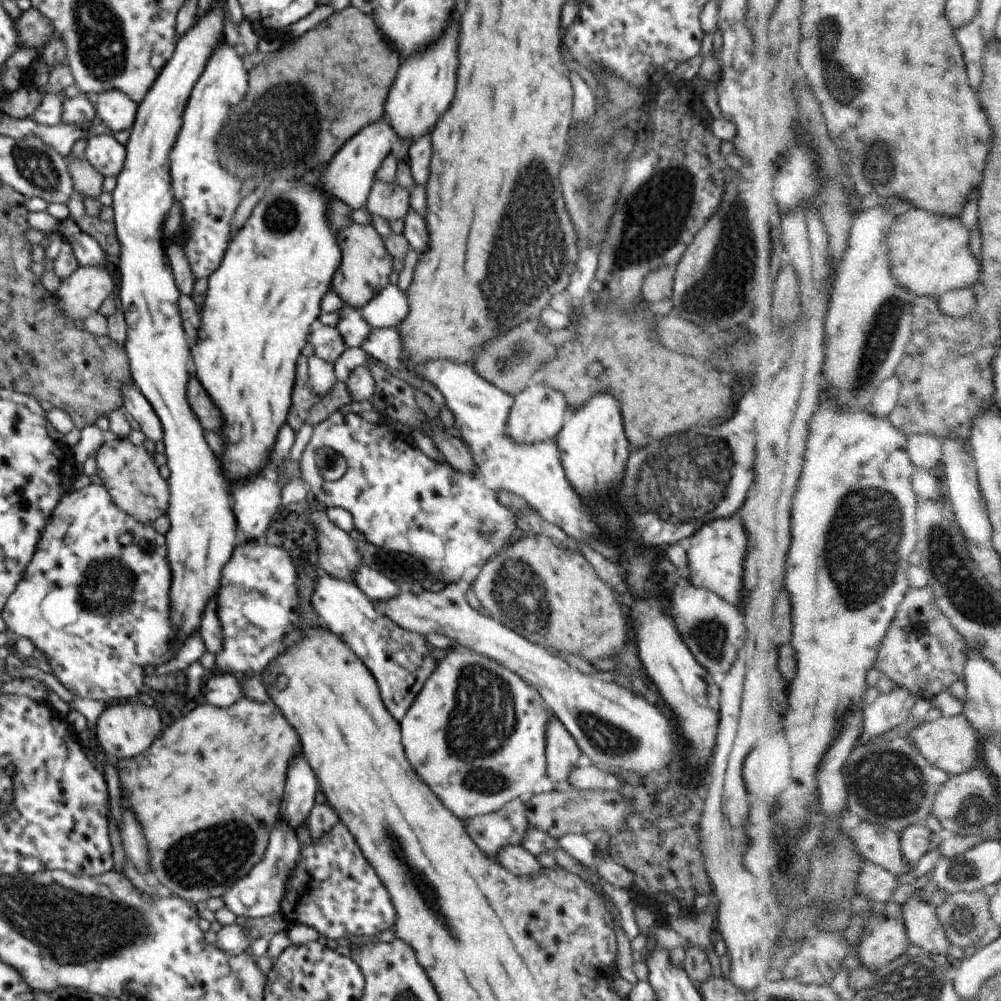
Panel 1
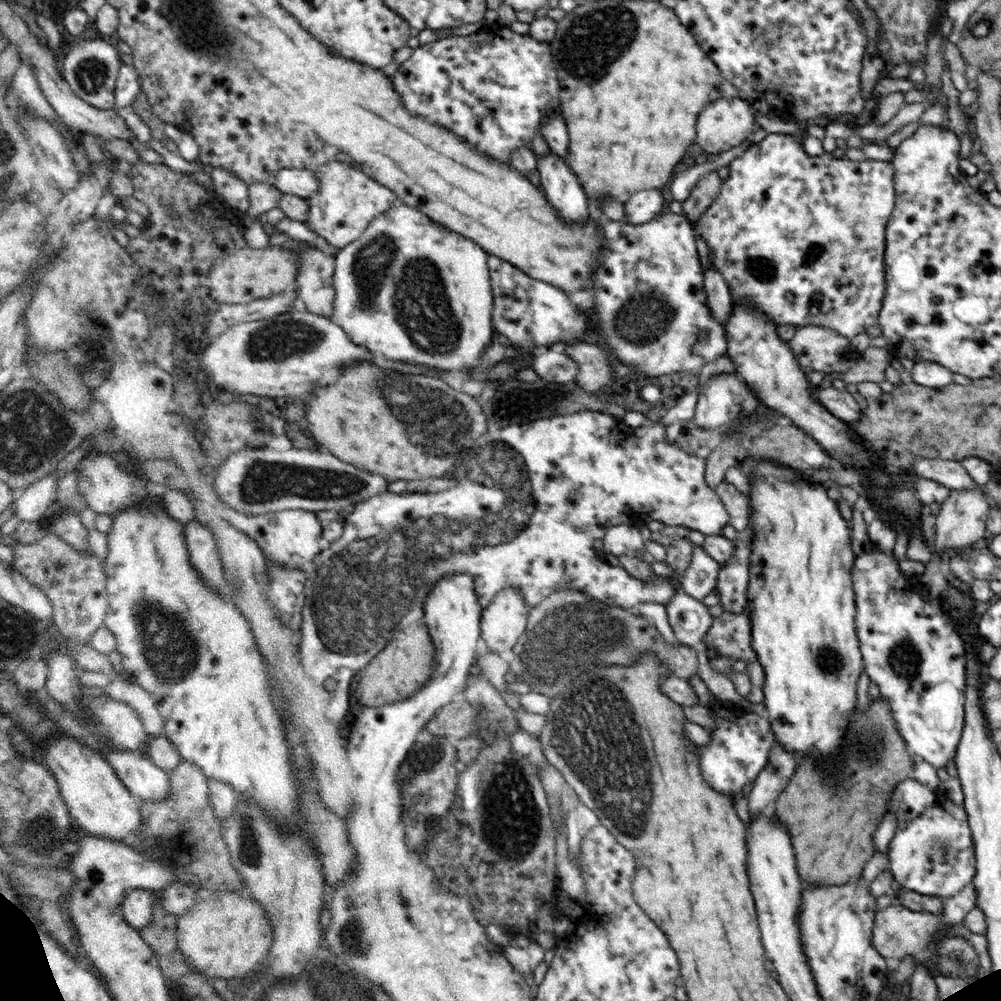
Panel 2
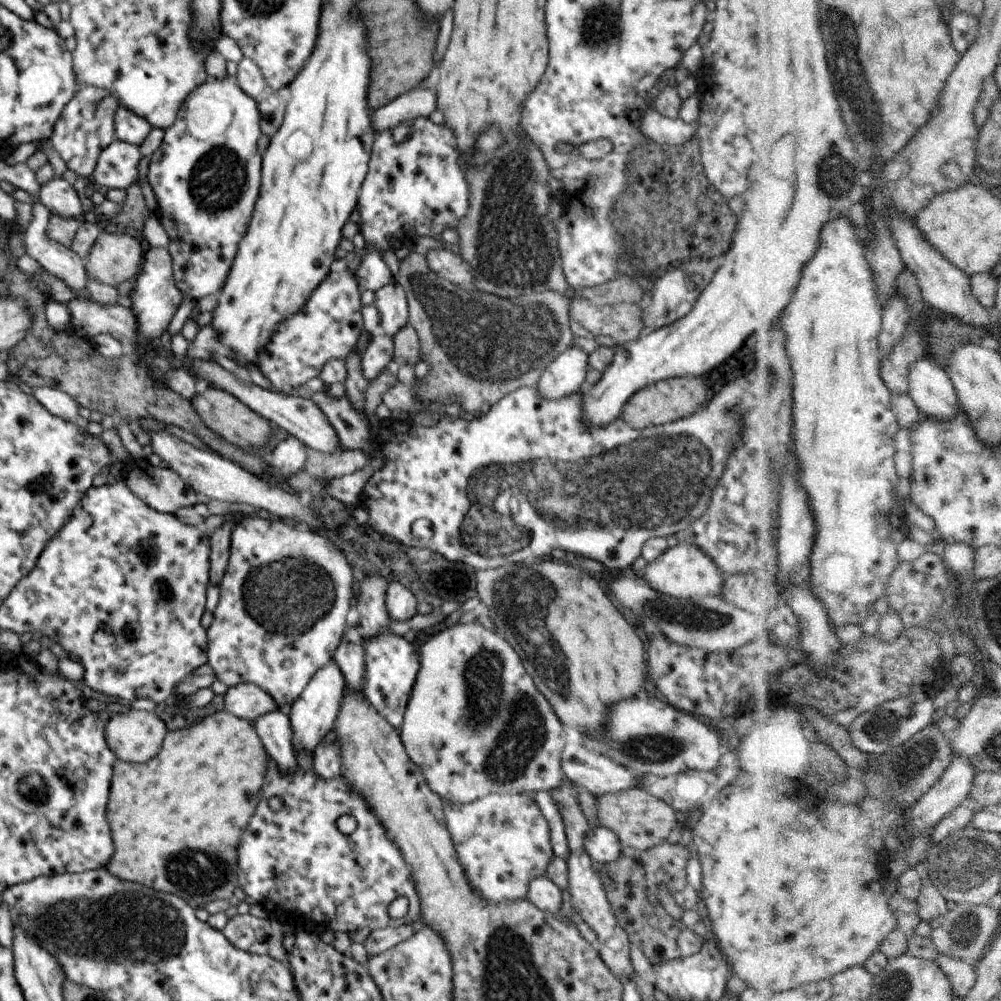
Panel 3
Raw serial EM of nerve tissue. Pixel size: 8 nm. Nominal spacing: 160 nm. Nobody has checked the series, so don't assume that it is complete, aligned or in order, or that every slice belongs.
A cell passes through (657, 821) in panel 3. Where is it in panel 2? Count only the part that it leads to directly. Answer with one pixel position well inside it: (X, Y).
(248, 274)

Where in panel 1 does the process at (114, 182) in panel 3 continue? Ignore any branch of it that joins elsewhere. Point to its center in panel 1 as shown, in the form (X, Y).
(104, 152)

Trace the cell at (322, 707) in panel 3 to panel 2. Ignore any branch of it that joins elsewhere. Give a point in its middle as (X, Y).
(567, 197)

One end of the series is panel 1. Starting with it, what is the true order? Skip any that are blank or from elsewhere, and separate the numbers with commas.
1, 2, 3

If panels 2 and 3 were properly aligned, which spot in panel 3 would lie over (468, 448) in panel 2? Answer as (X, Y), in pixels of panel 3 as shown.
(505, 562)

